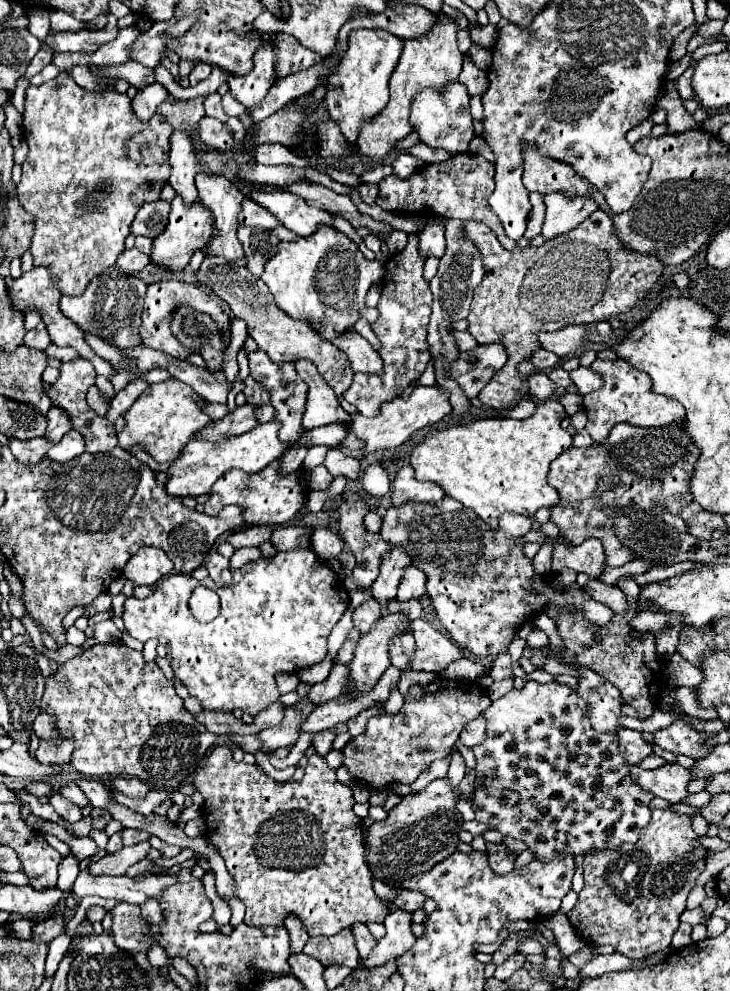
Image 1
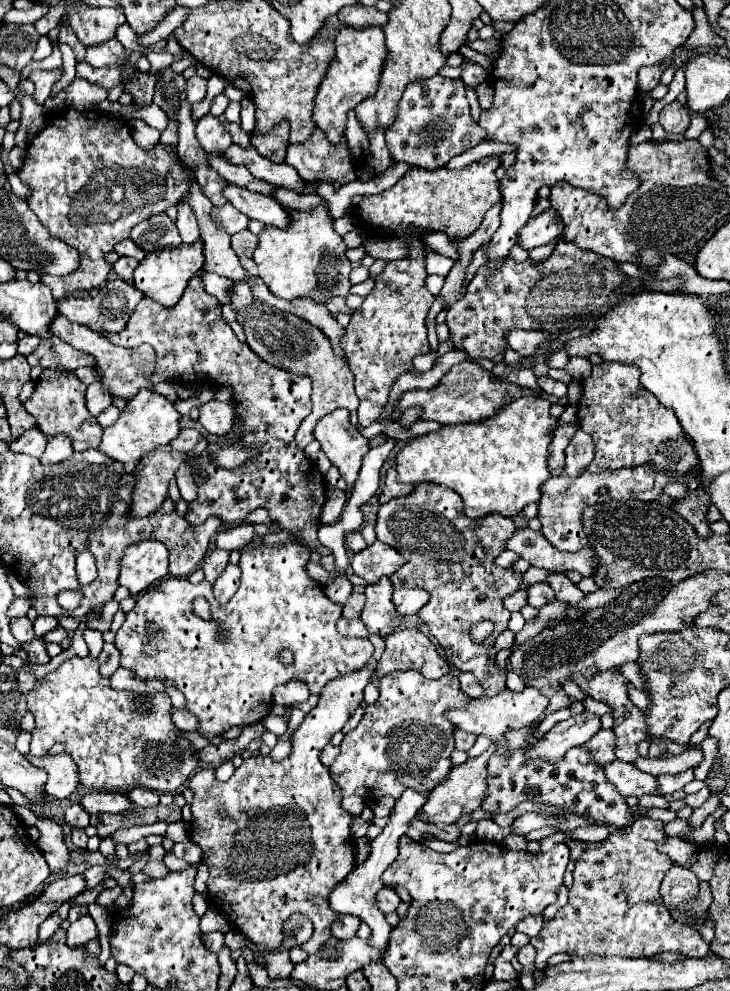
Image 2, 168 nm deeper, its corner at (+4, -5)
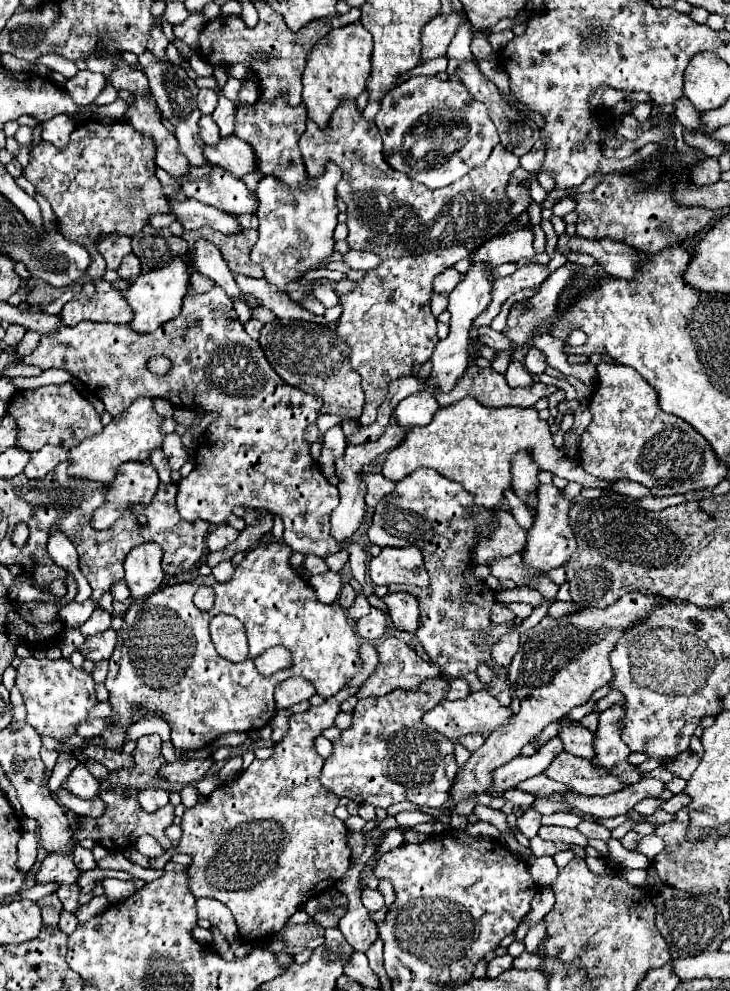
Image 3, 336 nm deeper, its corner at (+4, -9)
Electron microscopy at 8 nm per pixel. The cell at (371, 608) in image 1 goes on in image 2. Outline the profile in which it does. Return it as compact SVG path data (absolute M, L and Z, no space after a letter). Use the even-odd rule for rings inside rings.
M353 592L343 608L343 616L345 618L359 618L361 610L363 610L363 604L365 604L365 596L359 594L359 592Z

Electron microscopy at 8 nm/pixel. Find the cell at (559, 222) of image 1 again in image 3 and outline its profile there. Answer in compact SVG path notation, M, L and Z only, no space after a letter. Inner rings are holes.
M529 228L509 232L505 236L497 236L485 242L471 262L489 260L493 266L501 266L505 262L519 262L521 258L533 258L537 252L533 248L533 232Z

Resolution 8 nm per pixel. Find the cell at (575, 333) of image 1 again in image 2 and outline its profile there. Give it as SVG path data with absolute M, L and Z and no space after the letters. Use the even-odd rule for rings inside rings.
M517 328L507 332L505 338L507 338L507 346L519 352L521 356L533 356L537 346L543 346L545 342L551 340L551 336L545 332L531 332L531 330L517 330Z

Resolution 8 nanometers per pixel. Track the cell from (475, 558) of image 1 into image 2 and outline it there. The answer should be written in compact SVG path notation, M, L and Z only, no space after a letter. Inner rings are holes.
M413 484L413 492L409 496L393 498L387 504L381 504L375 528L377 528L377 540L393 546L397 552L401 552L407 558L407 564L389 578L393 588L399 588L399 584L403 584L407 588L425 588L429 592L429 602L419 610L419 618L429 626L431 636L437 640L449 664L453 664L461 672L473 672L479 684L485 686L483 690L489 696L505 690L505 675L497 677L496 686L495 682L487 685L489 684L487 680L495 676L481 676L481 668L484 668L484 665L488 666L489 648L493 646L495 638L503 630L507 630L509 612L503 608L503 596L515 592L517 586L521 584L521 574L515 574L511 570L493 564L493 560L503 552L507 538L515 532L513 520L505 516L485 516L485 520L469 520L463 512L461 496L457 496L457 492L453 492L451 488L445 488L441 484ZM481 620L491 620L495 624L495 630L483 644L475 644L469 638L469 628L471 624Z

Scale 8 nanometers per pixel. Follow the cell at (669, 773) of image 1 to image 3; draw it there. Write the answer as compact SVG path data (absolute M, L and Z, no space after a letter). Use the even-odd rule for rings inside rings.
M561 752L561 756L553 760L545 774L585 796L607 796L625 788L619 776L615 776L607 768L595 766L593 762L577 758L569 752Z

